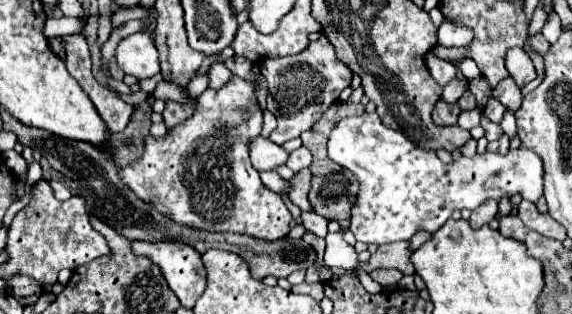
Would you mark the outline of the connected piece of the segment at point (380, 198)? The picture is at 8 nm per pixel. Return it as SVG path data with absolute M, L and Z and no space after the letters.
M375 112L343 118L329 134L327 154L333 162L349 168L359 180L359 194L351 210L349 230L355 234L359 242L375 244L375 246L397 240L409 240L417 230L435 232L451 218L453 210L463 210L463 208L475 210L479 204L483 204L489 198L501 200L501 198L511 198L513 194L521 194L525 200L537 202L545 190L543 188L545 168L541 164L541 156L537 156L537 152L529 148L515 148L515 150L511 148L509 154L505 156L487 150L485 154L475 154L471 158L461 156L451 164L443 164L435 152L415 146L401 132L385 126Z

